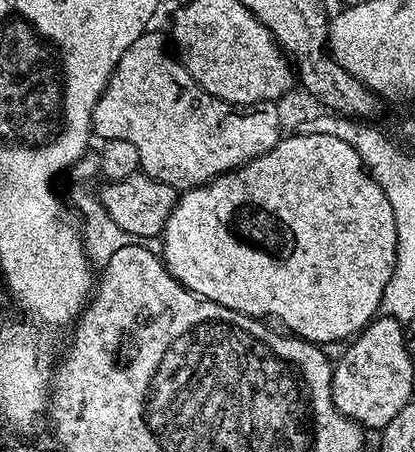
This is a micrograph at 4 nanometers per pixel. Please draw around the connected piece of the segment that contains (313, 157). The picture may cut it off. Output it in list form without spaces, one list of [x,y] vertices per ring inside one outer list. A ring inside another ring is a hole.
[[[286,134],[267,153],[255,157],[249,163],[238,167],[236,171],[219,175],[202,187],[182,190],[177,196],[177,204],[171,209],[171,217],[167,217],[167,225],[163,232],[164,239],[165,244],[159,247],[159,251],[163,256],[165,268],[187,290],[244,315],[268,317],[270,320],[278,319],[279,322],[286,323],[290,327],[286,328],[296,338],[318,345],[337,343],[345,338],[348,340],[364,331],[373,322],[381,306],[383,289],[387,289],[387,281],[391,281],[391,273],[397,260],[397,230],[391,201],[387,201],[383,189],[373,180],[359,153],[355,153],[355,149],[347,145],[347,141],[330,135]]]

